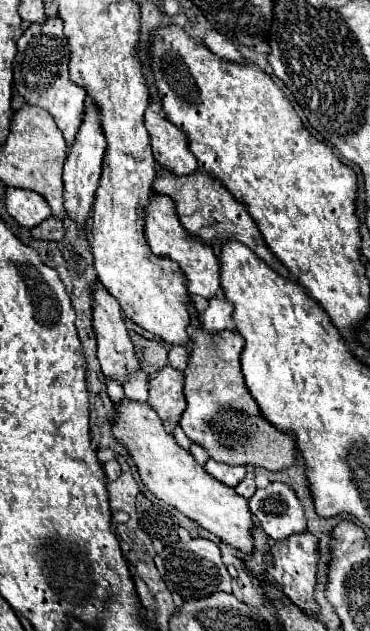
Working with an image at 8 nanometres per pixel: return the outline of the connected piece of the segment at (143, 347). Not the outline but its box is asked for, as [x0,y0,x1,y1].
[129,331,167,375]

